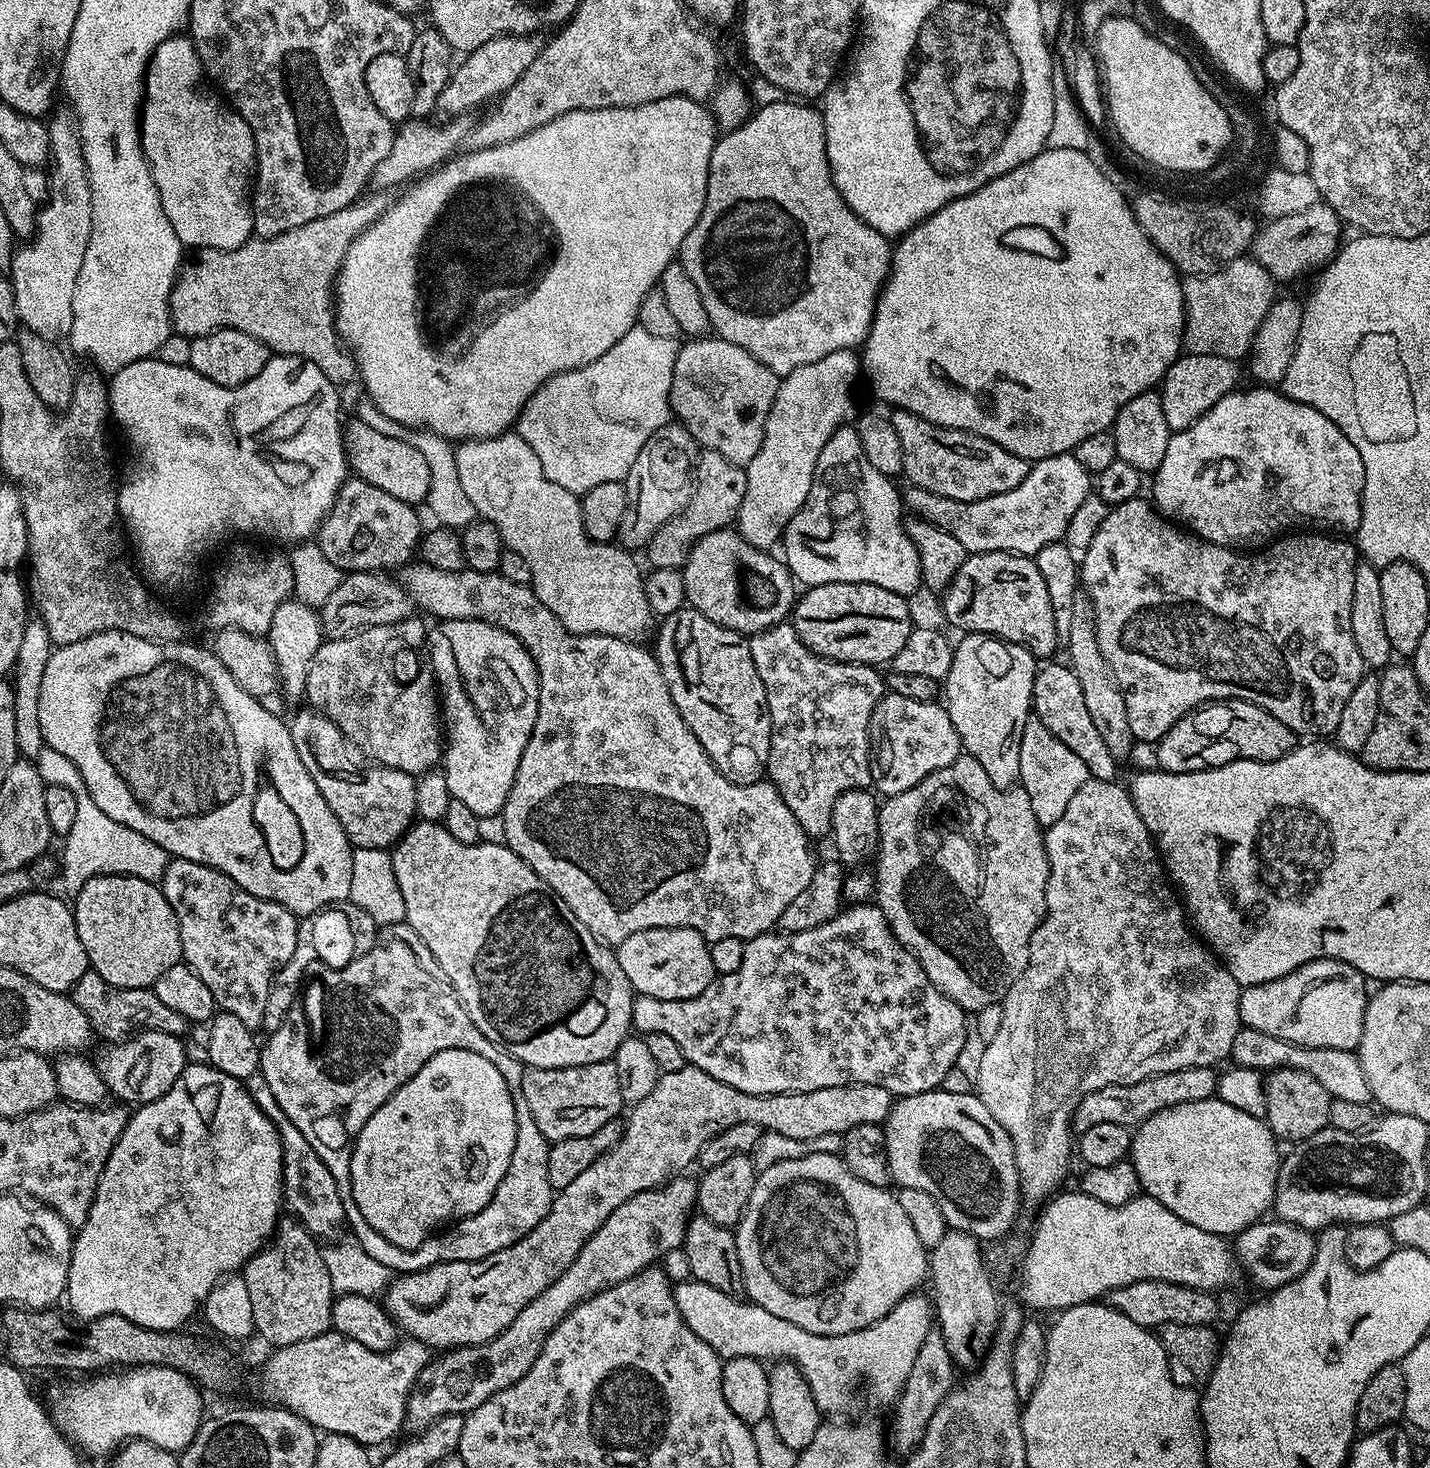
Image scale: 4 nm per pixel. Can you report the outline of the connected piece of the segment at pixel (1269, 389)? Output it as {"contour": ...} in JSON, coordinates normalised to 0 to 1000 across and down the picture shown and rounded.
{"contour":[[[876,263],[871,267],[863,266],[857,268],[851,274],[835,290],[832,290],[826,294],[820,295],[818,301],[815,304],[815,312],[813,312],[813,317],[805,325],[806,338],[805,343],[809,349],[815,354],[819,354],[823,358],[827,358],[830,362],[837,364],[841,368],[845,368],[855,373],[864,373],[865,375],[878,375],[882,372],[886,372],[893,366],[903,363],[906,357],[921,357],[921,360],[931,361],[934,364],[945,364],[951,358],[951,341],[954,337],[954,318],[952,317],[952,309],[947,307],[947,301],[927,285],[927,282],[922,282],[916,277],[910,274],[903,272],[899,270],[897,266],[890,263]]]}

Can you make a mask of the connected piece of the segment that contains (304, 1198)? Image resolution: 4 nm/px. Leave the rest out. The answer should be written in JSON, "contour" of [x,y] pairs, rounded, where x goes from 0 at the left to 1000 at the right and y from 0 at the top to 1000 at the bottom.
{"contour":[[[198,762],[194,762],[193,769],[196,771],[196,777],[199,784],[199,817],[201,822],[201,820],[204,822],[203,828],[222,843],[234,841],[238,836],[240,837],[242,834],[239,824],[239,816],[236,813],[236,805],[234,802],[234,800],[231,800],[231,797],[228,797],[228,792],[225,792],[225,789],[222,789],[220,781],[217,781],[217,778],[214,778],[211,770],[208,770],[208,767],[206,767],[206,764]]]}

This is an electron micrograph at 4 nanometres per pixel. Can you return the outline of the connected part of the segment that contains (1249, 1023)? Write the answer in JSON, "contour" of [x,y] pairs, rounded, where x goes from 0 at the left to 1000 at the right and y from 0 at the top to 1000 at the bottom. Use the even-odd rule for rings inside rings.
{"contour":[[[938,654],[913,655],[897,666],[872,671],[867,677],[867,696],[871,700],[891,704],[899,710],[945,717],[950,715],[952,707],[958,678],[954,670],[954,664]]]}

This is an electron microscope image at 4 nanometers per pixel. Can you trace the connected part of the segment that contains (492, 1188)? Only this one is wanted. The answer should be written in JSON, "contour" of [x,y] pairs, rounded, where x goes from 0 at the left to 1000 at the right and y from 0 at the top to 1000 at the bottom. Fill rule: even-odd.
{"contour":[[[317,714],[309,715],[306,718],[303,718],[303,721],[298,723],[295,729],[292,729],[292,732],[290,732],[280,741],[276,743],[276,745],[273,748],[270,748],[270,751],[267,751],[267,753],[264,753],[264,756],[262,756],[262,759],[259,759],[259,762],[256,762],[256,767],[253,767],[253,770],[246,777],[246,788],[245,789],[246,815],[248,819],[250,819],[250,824],[253,824],[253,830],[256,830],[256,832],[259,832],[259,835],[262,835],[262,838],[264,838],[264,841],[267,841],[267,843],[270,843],[270,846],[276,846],[276,849],[281,849],[281,851],[292,850],[295,849],[295,846],[298,846],[300,841],[306,838],[310,837],[320,831],[324,831],[327,828],[334,827],[334,824],[337,824],[337,822],[340,822],[340,819],[343,819],[343,816],[345,816],[345,813],[348,811],[348,805],[351,805],[354,802],[354,797],[357,794],[357,789],[359,786],[360,777],[359,748],[357,745],[357,740],[354,737],[354,734],[351,734],[351,731],[349,730],[348,726],[345,726],[345,723],[343,723],[343,721],[337,721],[337,718],[331,718],[331,715],[317,715]]]}

